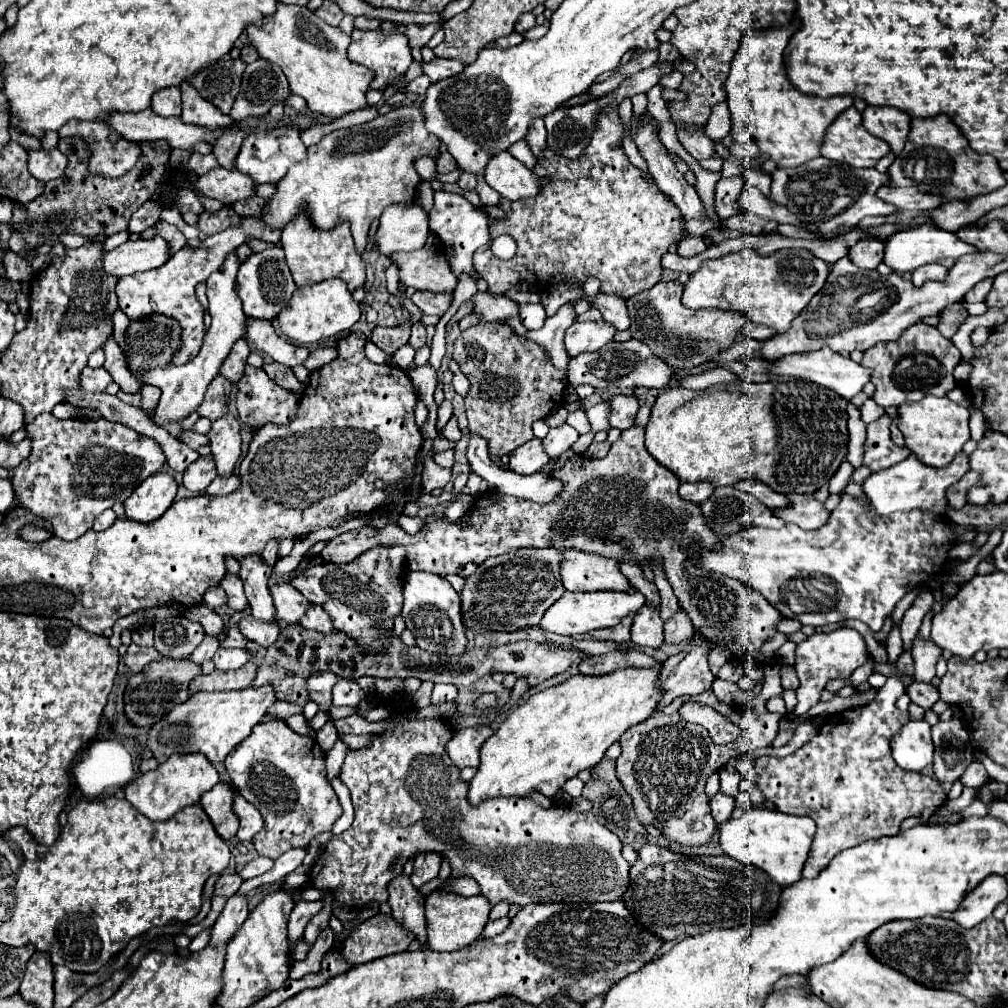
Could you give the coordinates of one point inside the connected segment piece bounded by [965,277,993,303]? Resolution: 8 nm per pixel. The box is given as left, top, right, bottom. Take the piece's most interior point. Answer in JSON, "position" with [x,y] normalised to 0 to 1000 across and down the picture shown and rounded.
{"position":[971,290]}

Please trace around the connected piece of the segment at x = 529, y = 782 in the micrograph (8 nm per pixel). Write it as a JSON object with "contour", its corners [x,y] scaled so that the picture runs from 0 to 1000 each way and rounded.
{"contour":[[[616,664],[598,672],[568,670],[561,678],[535,686],[527,689],[519,699],[507,705],[495,723],[479,737],[477,757],[473,769],[465,777],[465,797],[475,799],[491,791],[525,791],[527,787],[537,787],[549,791],[563,773],[570,771],[574,765],[590,761],[600,745],[614,735],[614,731],[628,719],[640,715],[654,695],[654,668],[648,664]]]}

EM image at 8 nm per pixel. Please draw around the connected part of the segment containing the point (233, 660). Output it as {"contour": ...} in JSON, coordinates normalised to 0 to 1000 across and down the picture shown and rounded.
{"contour":[[[217,642],[217,646],[211,652],[213,664],[227,666],[227,664],[237,664],[239,660],[245,658],[245,646],[243,644],[227,644],[227,642]]]}

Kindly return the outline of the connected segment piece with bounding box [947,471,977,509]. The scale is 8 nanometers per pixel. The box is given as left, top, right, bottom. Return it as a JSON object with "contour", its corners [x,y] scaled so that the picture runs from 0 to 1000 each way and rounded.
{"contour":[[[961,467],[953,477],[949,477],[947,481],[941,483],[939,495],[941,495],[941,503],[943,503],[943,505],[953,505],[953,503],[957,501],[957,489],[959,489],[959,485],[961,485],[965,479],[969,479],[969,469]]]}

